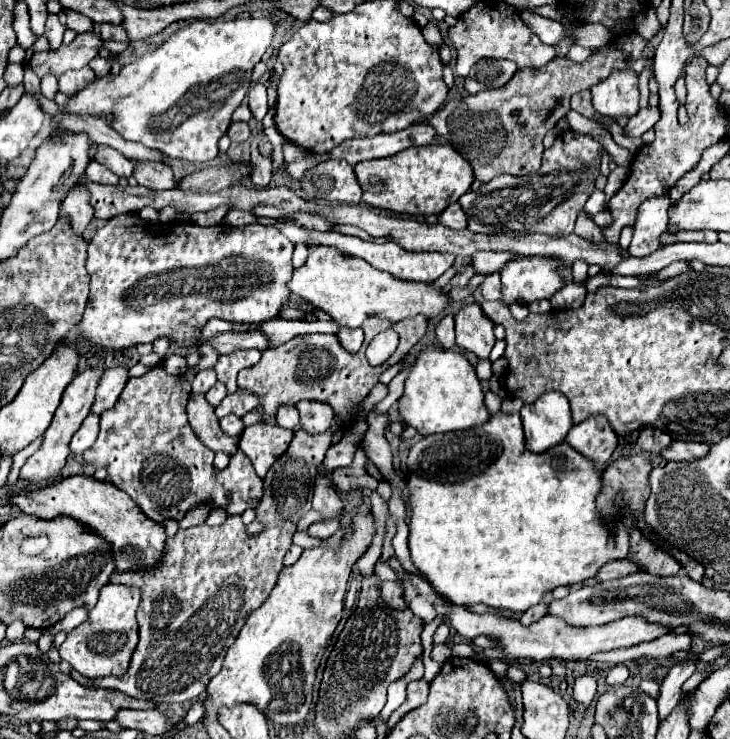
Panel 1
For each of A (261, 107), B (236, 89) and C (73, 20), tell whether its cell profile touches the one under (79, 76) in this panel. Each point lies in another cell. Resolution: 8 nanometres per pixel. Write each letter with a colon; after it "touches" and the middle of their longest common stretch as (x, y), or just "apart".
A: apart
B: touches (84, 88)
C: apart

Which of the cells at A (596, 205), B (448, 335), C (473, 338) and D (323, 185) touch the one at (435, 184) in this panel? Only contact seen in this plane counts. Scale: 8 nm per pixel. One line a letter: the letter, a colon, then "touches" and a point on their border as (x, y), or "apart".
A: apart
B: apart
C: apart
D: touches (358, 183)

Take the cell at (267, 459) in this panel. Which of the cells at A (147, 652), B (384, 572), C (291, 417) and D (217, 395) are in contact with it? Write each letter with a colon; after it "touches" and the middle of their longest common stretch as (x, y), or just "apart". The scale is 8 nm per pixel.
A: touches (280, 456)
B: apart
C: touches (284, 427)
D: apart

